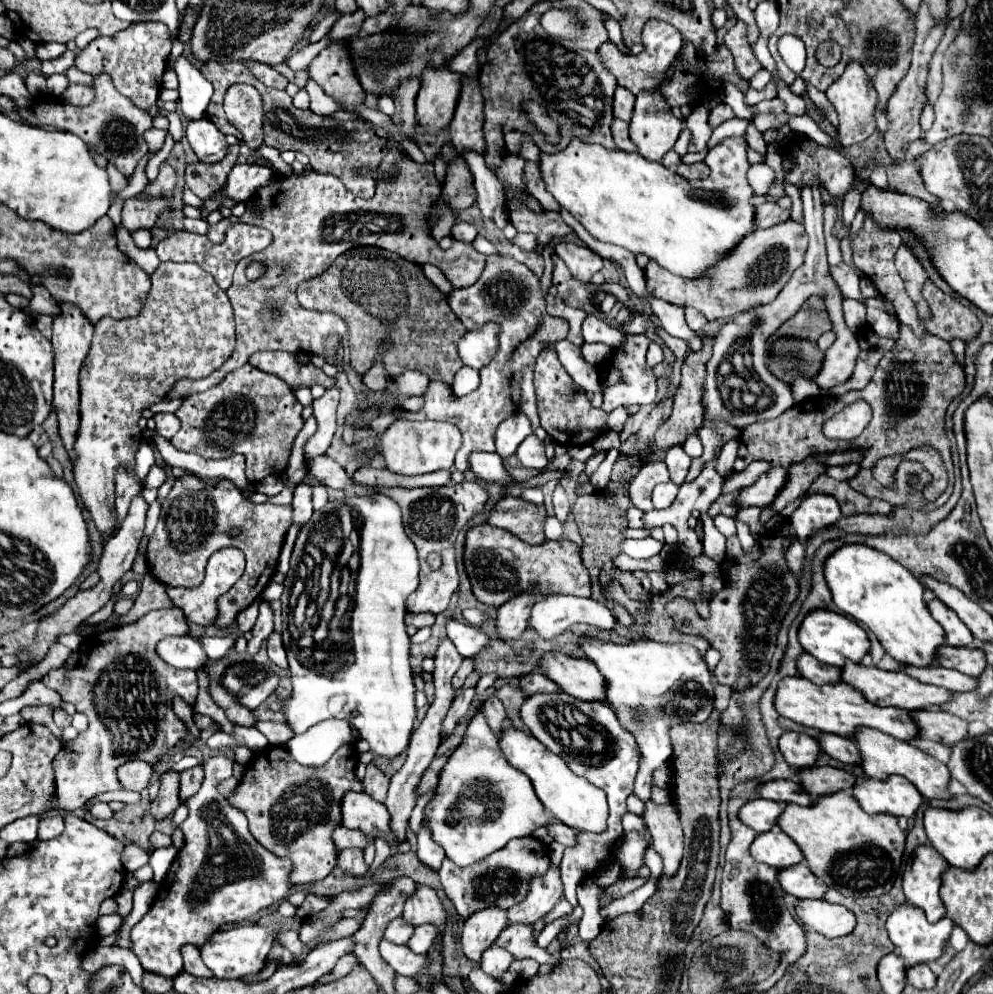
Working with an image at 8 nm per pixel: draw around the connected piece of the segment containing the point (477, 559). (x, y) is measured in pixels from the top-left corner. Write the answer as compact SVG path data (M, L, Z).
M474 525L466 531L464 569L468 573L472 593L478 603L498 609L508 599L526 593L562 593L590 597L590 573L582 563L582 551L572 541L544 541L538 547L522 543L510 531L492 525Z

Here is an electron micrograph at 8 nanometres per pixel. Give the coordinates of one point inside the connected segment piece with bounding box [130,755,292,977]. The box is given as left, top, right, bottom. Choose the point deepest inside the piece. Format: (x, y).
(222, 874)

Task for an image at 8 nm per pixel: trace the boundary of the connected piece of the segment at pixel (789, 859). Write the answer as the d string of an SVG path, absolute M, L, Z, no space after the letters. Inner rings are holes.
M778 827L770 829L768 833L758 833L750 845L750 855L756 861L776 869L796 865L804 859L800 847L790 837L786 837L786 833L782 833Z

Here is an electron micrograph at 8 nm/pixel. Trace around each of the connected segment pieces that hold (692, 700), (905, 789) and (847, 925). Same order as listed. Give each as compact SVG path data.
M582 635L578 637L578 647L584 651L586 659L602 671L602 677L606 679L606 701L614 707L622 727L626 727L638 743L642 763L638 767L634 795L646 801L650 799L654 769L664 765L672 755L670 727L680 721L702 723L710 717L714 709L714 691L710 685L712 673L698 649L684 643L658 643L650 639L614 643Z
M898 775L886 779L856 777L852 795L868 813L890 813L894 817L914 817L922 803L918 789Z
M796 899L794 905L800 923L824 937L842 937L854 929L854 913L842 905L832 905L824 899Z

